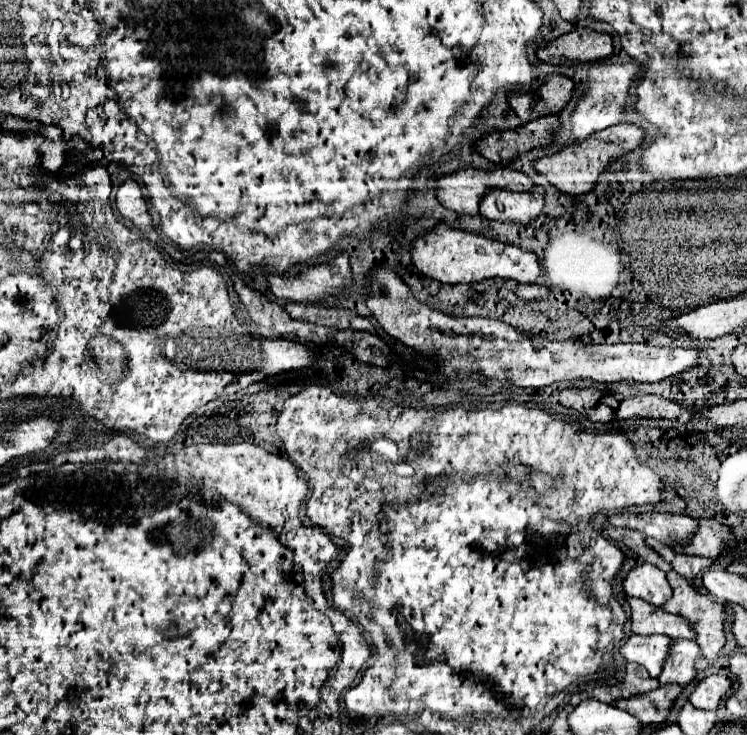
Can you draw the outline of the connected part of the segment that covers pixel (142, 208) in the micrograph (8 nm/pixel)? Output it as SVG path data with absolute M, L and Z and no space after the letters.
M127 180L117 190L115 206L119 214L127 220L131 220L137 228L145 228L147 222L151 222L145 196L141 192L141 186L135 180Z

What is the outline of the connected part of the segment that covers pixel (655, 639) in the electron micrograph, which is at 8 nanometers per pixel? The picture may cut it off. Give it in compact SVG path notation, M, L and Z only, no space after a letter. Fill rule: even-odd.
M633 634L627 644L621 648L621 654L627 658L627 662L635 662L647 668L647 672L657 678L663 670L663 664L667 660L669 648L673 644L673 638L669 636L639 636Z

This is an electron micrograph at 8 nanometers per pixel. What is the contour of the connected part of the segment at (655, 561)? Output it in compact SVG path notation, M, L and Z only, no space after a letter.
M607 524L605 530L603 530L603 536L613 540L613 542L623 542L627 548L637 552L645 562L651 562L653 566L661 568L663 572L671 570L671 566L645 544L645 536L641 532L635 532L635 530L629 530L629 528L615 528L615 526Z

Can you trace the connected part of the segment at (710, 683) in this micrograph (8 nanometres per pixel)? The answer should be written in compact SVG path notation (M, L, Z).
M711 674L703 678L691 694L691 704L701 710L717 710L723 696L731 688L731 678L723 674Z

